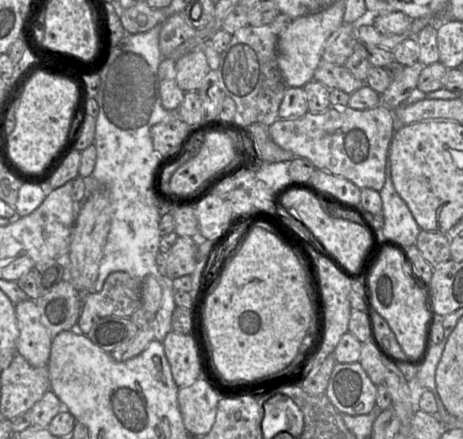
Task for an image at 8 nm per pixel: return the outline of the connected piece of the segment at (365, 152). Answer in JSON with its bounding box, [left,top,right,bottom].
[268,104,397,191]

